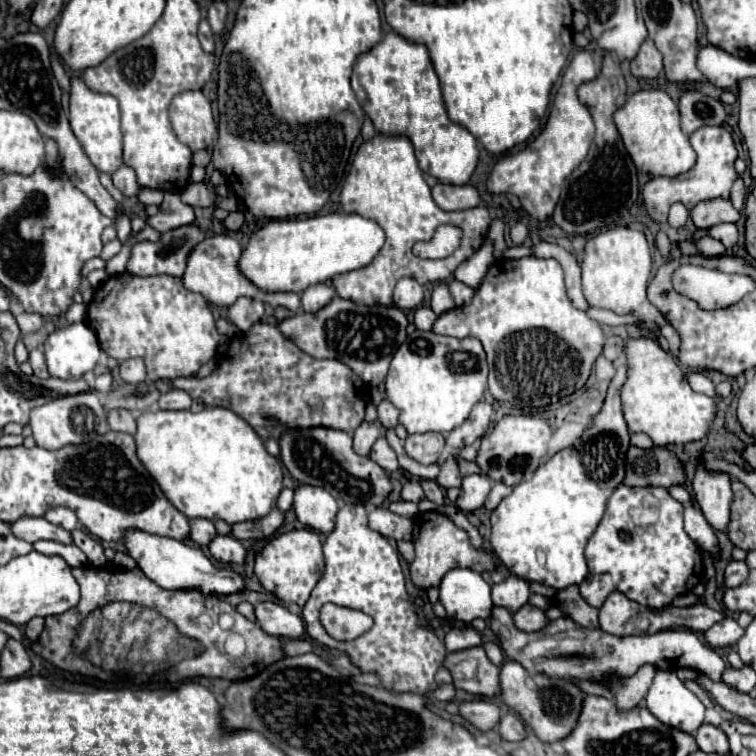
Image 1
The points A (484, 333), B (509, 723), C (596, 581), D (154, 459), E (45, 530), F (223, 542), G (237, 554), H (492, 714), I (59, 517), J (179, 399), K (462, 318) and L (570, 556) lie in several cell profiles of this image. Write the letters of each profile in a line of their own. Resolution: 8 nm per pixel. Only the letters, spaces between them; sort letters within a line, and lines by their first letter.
A K
B
C
D
E
F G
H
I
J
L

